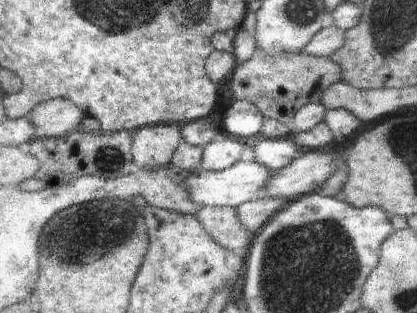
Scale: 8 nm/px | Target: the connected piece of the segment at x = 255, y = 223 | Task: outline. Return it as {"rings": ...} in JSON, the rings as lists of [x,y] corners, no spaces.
{"rings":[[[268,195],[265,198],[243,203],[236,209],[239,211],[243,224],[250,231],[256,233],[258,229],[262,229],[264,225],[268,225],[294,201],[296,199],[292,199],[291,201],[290,198]]]}

